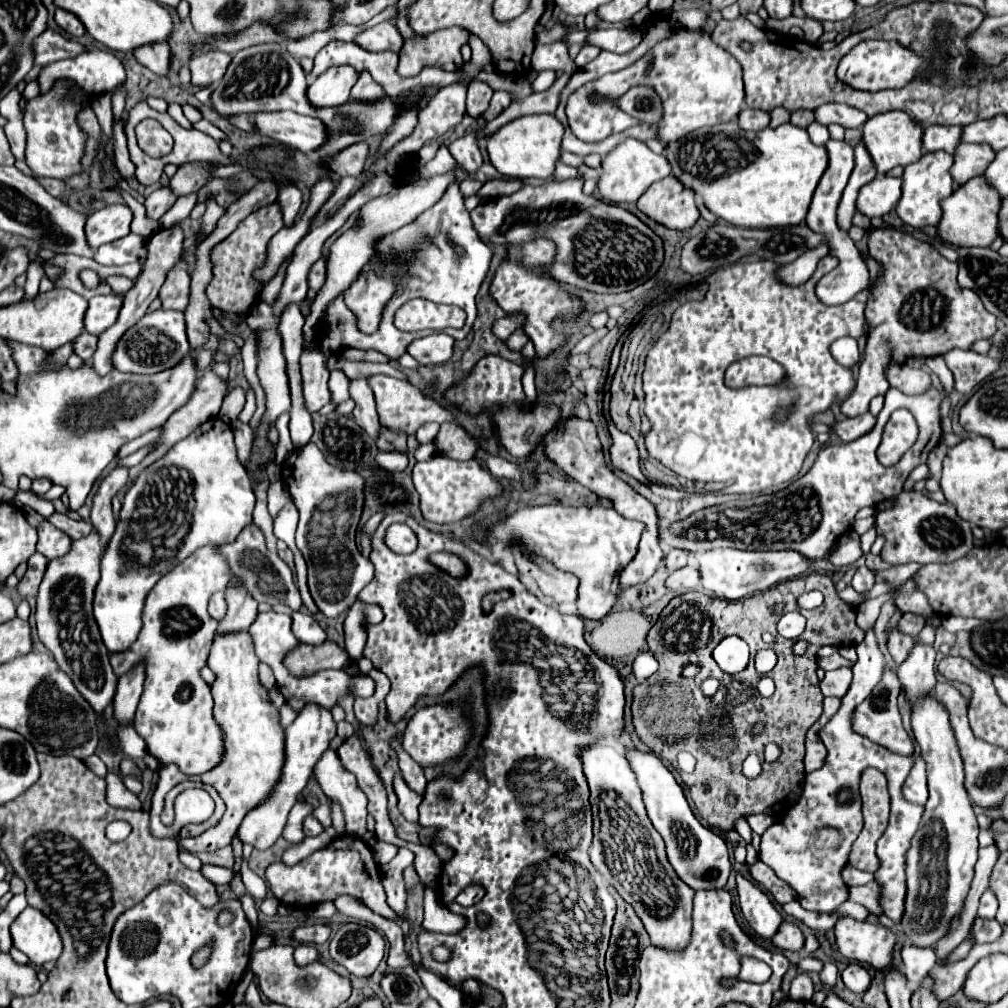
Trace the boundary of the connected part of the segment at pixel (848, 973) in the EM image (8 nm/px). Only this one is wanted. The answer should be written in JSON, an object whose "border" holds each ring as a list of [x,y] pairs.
{"border":[[[849,964],[841,972],[841,978],[843,978],[845,986],[857,994],[863,994],[863,990],[867,990],[867,986],[871,984],[871,976],[861,964]]]}

